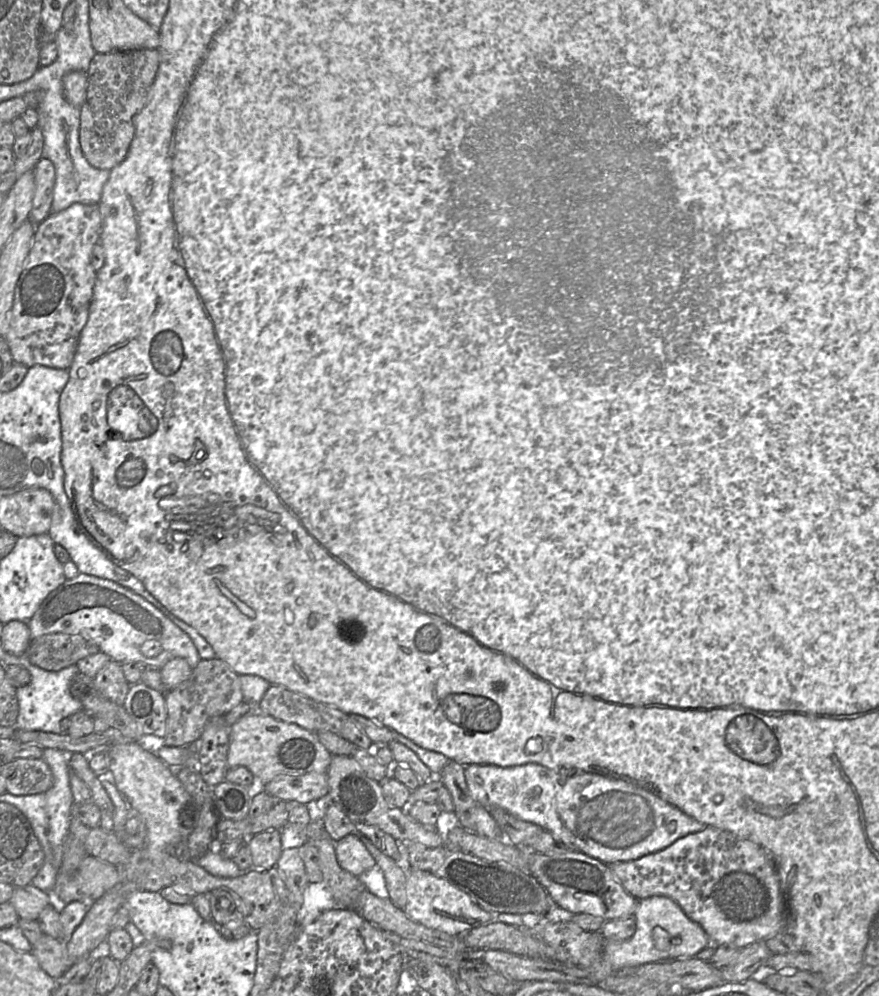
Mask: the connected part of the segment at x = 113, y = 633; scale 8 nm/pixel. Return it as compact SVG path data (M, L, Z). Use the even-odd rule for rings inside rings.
M84 573L67 579L51 592L35 612L28 626L33 639L51 633L82 635L95 643L100 652L120 664L139 662L148 668L160 669L169 660L179 657L185 659L194 669L201 660L191 638L143 597L116 582Z

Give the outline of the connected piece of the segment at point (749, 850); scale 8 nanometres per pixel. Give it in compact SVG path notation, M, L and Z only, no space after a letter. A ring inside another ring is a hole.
M705 826L703 830L680 838L660 851L608 866L623 888L637 900L652 896L666 896L674 900L692 921L703 928L711 944L716 946L730 945L741 949L785 929L780 879L774 859L758 844L728 831Z

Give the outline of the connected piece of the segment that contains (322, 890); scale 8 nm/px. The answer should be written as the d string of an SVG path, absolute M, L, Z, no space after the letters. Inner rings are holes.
M324 882L311 883L303 893L303 904L297 916L297 926L305 927L322 912L337 908L336 902Z

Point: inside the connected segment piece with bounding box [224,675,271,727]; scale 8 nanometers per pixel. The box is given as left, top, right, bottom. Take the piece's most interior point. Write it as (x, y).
(253, 687)

